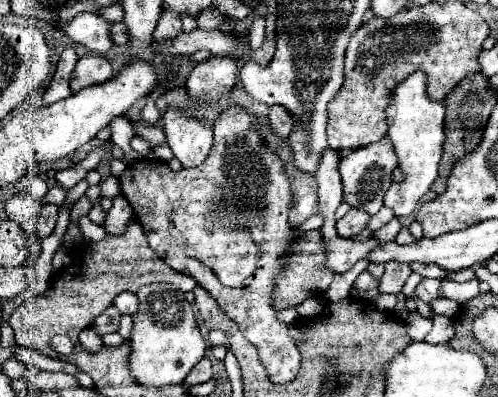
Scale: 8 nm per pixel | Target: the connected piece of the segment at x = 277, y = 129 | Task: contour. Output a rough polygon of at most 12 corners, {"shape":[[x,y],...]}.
{"shape":[[281,106],[269,108],[269,128],[287,138],[293,128],[289,112]]}

